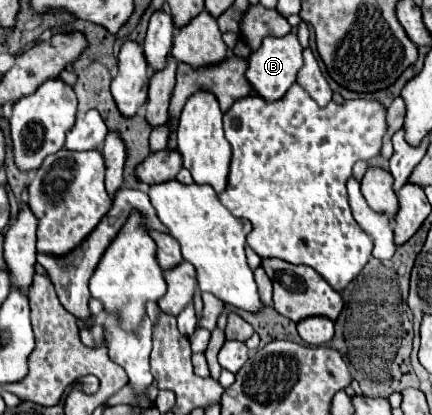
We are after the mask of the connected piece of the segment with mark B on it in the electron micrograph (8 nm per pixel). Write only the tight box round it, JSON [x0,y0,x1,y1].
[247,32,303,100]

